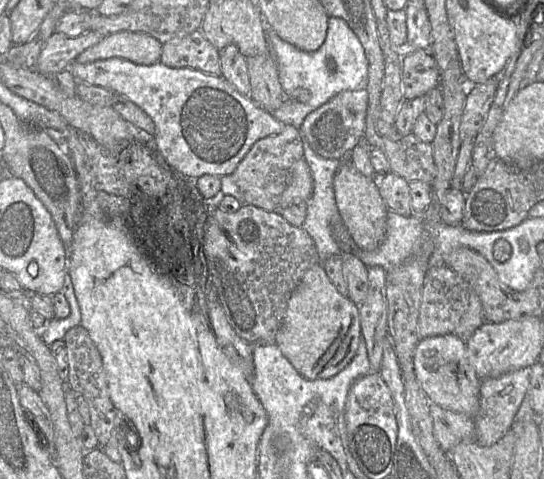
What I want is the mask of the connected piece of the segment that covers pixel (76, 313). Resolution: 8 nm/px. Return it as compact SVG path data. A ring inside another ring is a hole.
M68 272L65 275L64 284L60 293L64 295L70 306L69 315L64 319L46 320L42 327L34 330L47 346L51 345L54 341L63 340L69 329L80 325L80 309Z

